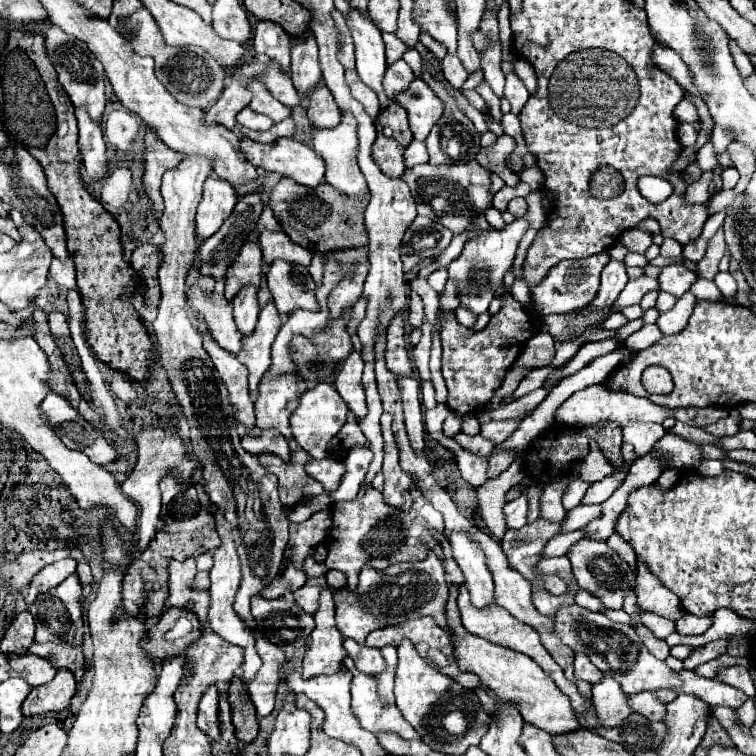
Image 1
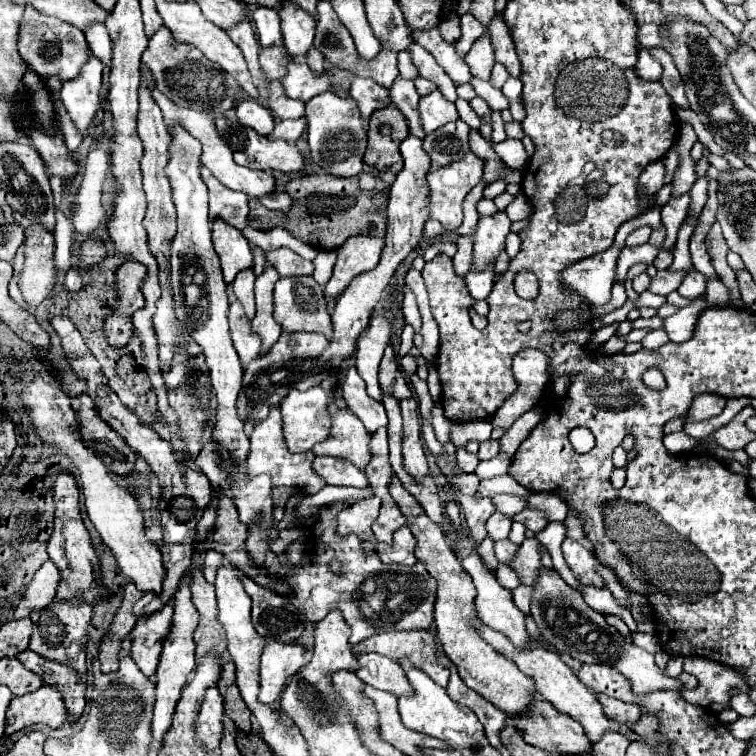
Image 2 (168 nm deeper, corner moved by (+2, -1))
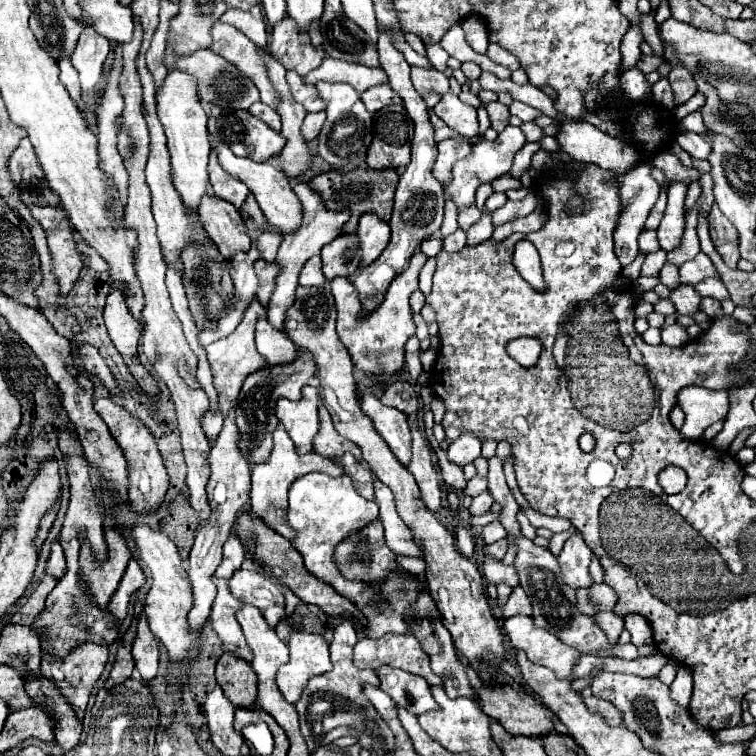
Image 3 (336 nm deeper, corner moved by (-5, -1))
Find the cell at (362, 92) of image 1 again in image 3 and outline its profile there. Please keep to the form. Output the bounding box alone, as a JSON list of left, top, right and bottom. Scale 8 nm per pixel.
[361,83,401,113]

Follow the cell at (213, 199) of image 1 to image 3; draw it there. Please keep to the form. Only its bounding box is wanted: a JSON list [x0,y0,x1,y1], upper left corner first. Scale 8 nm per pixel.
[209,149,249,209]

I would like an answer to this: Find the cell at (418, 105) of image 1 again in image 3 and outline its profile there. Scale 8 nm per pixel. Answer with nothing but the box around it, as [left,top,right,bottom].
[433,93,479,137]

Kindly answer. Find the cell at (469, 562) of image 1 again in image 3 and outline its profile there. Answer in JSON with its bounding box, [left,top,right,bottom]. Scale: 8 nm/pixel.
[503,615,581,679]

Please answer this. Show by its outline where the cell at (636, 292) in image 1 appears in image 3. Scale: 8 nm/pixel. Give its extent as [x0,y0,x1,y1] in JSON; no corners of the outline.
[679,253,719,285]

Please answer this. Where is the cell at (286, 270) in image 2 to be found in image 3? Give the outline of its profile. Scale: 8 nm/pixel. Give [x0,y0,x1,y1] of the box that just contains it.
[299,255,327,287]

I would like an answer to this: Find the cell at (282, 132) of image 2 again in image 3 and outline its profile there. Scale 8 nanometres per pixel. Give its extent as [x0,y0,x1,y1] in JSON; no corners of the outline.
[301,111,327,141]

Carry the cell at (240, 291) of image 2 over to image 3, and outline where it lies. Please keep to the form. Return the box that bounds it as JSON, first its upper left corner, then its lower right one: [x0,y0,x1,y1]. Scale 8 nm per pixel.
[255,259,279,305]

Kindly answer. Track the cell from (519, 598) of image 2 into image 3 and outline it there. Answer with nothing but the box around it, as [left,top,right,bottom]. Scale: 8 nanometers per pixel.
[502,587,531,618]

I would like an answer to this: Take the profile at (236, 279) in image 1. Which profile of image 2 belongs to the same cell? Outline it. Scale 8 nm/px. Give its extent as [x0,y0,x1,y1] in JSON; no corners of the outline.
[212,221,254,283]

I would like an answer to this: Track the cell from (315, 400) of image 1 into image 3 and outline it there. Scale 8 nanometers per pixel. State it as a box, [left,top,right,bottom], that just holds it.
[275,387,319,453]

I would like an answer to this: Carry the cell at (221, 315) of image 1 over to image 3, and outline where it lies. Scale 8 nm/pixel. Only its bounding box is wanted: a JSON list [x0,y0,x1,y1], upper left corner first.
[255,319,299,365]

